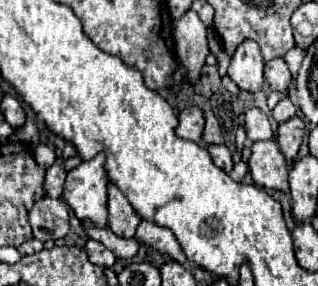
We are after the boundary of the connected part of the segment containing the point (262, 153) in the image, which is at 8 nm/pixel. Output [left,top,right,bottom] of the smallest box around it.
[248,141,288,191]

